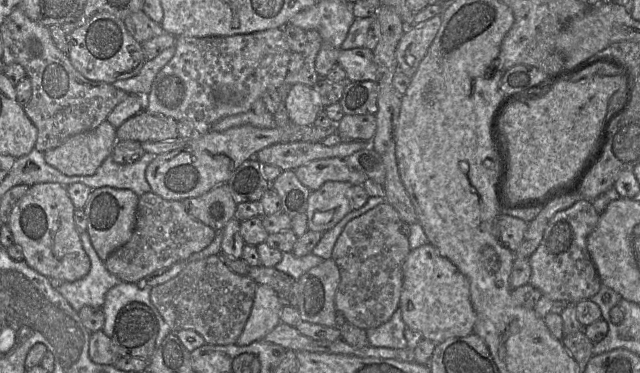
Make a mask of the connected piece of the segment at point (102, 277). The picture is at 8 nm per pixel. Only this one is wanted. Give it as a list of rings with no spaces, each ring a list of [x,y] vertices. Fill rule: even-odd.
[[[87,231],[80,233],[80,238],[90,258],[91,269],[84,278],[73,282],[63,282],[57,289],[76,312],[85,306],[102,308],[108,290],[123,282],[107,270],[104,261],[94,249]]]

